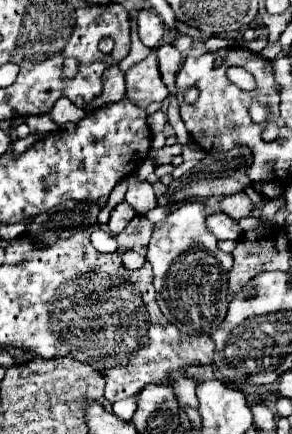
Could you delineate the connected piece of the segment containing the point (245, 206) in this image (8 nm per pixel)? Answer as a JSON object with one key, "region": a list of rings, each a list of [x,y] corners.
{"region":[[[239,192],[239,194],[233,194],[233,196],[223,196],[219,206],[225,214],[229,214],[235,220],[249,216],[251,210],[253,210],[253,202],[249,200],[249,196],[245,192]]]}

